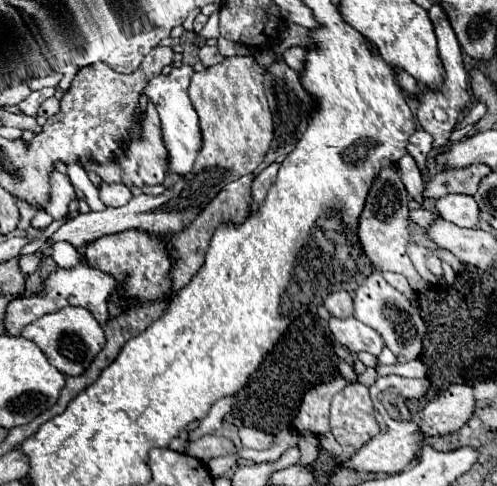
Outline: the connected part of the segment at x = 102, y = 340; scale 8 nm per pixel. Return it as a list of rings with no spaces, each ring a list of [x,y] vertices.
[[[66,307],[60,309],[58,313],[48,313],[40,319],[36,319],[34,323],[26,325],[22,329],[22,335],[26,339],[32,339],[42,353],[46,355],[46,359],[66,377],[78,377],[82,375],[90,363],[94,361],[94,357],[104,349],[106,345],[106,337],[102,327],[98,325],[98,321],[82,307]]]

